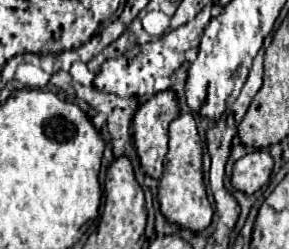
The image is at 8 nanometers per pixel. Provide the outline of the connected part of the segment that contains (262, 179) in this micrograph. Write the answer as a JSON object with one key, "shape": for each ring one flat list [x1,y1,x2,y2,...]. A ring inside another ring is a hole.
{"shape":[[255,150,251,154,245,154,233,164,231,184,245,194,253,194,269,180,271,170,273,170,273,158,269,156,269,152]]}

